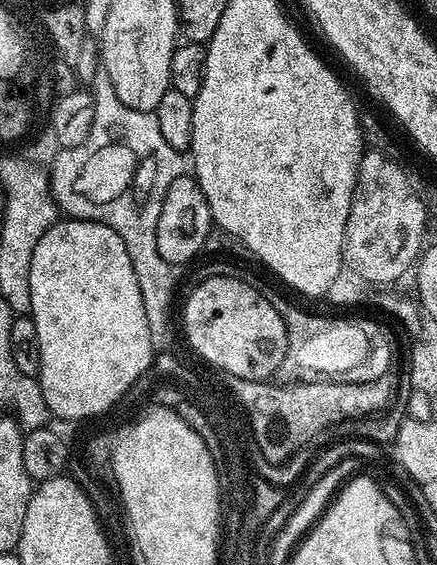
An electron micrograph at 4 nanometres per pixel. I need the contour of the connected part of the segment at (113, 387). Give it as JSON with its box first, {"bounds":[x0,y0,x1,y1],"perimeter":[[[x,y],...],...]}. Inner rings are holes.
{"bounds":[29,219,156,421],"perimeter":[[[59,219],[54,226],[36,243],[36,251],[32,251],[32,267],[30,268],[30,290],[32,303],[29,316],[36,323],[36,339],[40,343],[40,371],[38,385],[44,391],[44,403],[51,414],[63,417],[66,421],[82,421],[85,417],[94,417],[97,413],[106,413],[142,376],[146,368],[156,357],[156,350],[150,332],[148,331],[148,315],[144,315],[144,299],[140,299],[140,283],[136,283],[136,271],[132,271],[132,259],[128,259],[128,247],[124,247],[124,239],[112,231],[104,223],[95,221],[76,221],[73,219]]]}

